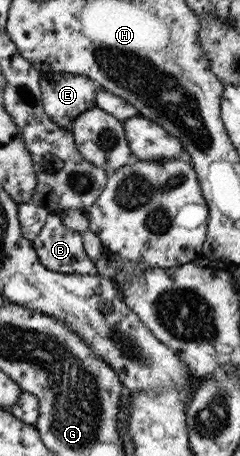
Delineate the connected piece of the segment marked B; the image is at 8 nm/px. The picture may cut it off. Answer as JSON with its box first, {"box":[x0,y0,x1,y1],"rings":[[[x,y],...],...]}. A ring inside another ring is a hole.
{"box":[31,213,96,276],"rings":[[[49,213],[31,246],[38,261],[50,271],[96,276],[94,261],[86,256],[80,237],[62,224],[58,214]]]}

